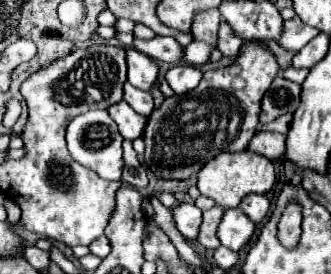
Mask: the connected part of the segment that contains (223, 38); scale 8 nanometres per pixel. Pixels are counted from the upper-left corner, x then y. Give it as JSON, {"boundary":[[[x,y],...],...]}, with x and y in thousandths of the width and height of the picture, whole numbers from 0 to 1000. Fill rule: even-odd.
{"boundary":[[[671,84],[665,120],[659,120],[659,179],[671,186],[671,201],[683,215],[707,215],[725,186],[725,164],[731,164],[731,142],[701,128],[701,106],[683,84]]]}

